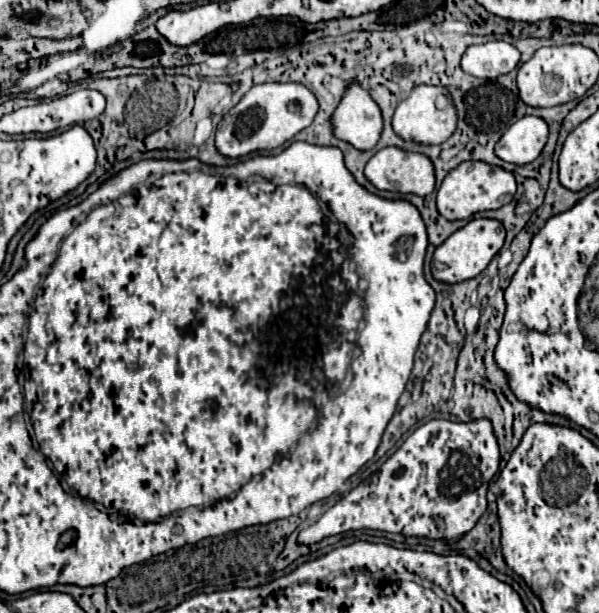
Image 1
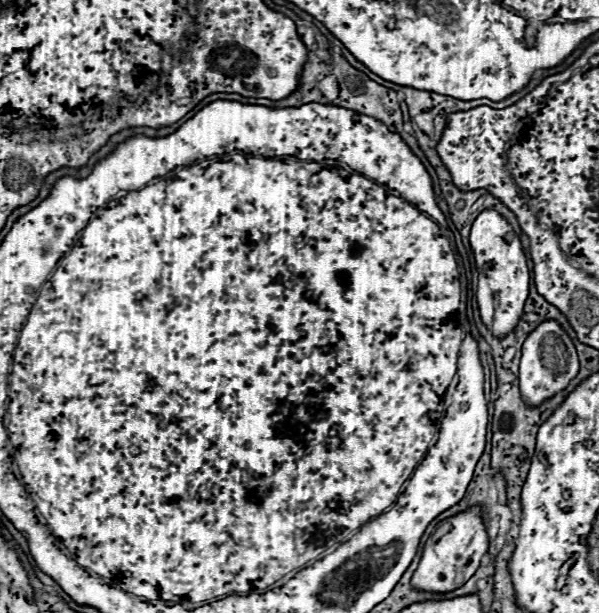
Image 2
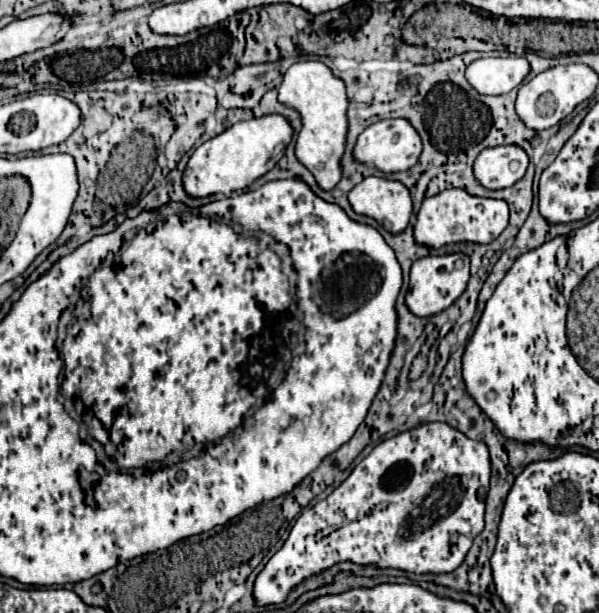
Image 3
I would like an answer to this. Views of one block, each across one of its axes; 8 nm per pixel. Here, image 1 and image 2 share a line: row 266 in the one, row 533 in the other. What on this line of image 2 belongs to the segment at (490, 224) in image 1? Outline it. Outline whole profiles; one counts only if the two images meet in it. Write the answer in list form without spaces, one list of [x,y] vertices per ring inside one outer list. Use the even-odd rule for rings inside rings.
[[[470,508],[468,512],[460,512],[452,518],[446,518],[432,532],[428,542],[424,544],[420,564],[412,576],[412,586],[420,592],[428,594],[444,594],[460,588],[480,566],[480,558],[488,552],[488,536],[482,524],[480,508]]]

